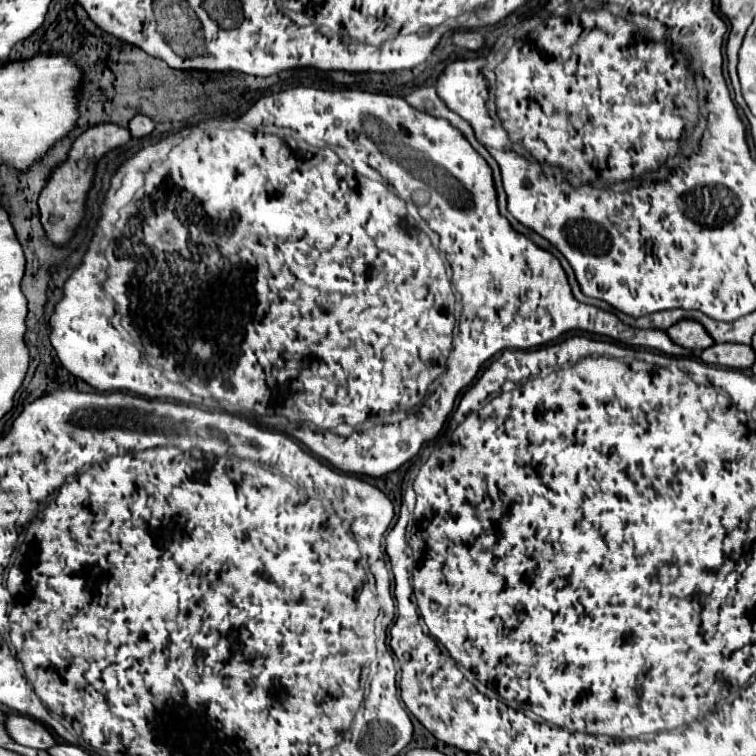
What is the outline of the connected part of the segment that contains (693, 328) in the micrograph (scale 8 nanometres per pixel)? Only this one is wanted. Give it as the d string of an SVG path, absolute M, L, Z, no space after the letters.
M682 319L674 323L666 333L670 333L670 339L674 339L678 345L692 351L702 351L714 345L714 339L706 333L706 329L702 329L702 325L692 319Z

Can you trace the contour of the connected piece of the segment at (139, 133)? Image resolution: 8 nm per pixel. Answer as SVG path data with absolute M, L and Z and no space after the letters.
M136 115L136 117L130 121L128 131L132 133L132 137L140 139L140 137L144 137L144 135L150 135L150 133L154 131L154 127L156 127L156 123L154 123L150 117L146 117L146 115Z

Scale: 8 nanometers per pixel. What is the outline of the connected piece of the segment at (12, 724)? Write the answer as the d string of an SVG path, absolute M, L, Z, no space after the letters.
M10 715L6 727L10 737L20 745L34 747L34 749L50 749L56 745L56 737L52 735L52 731L32 717Z

